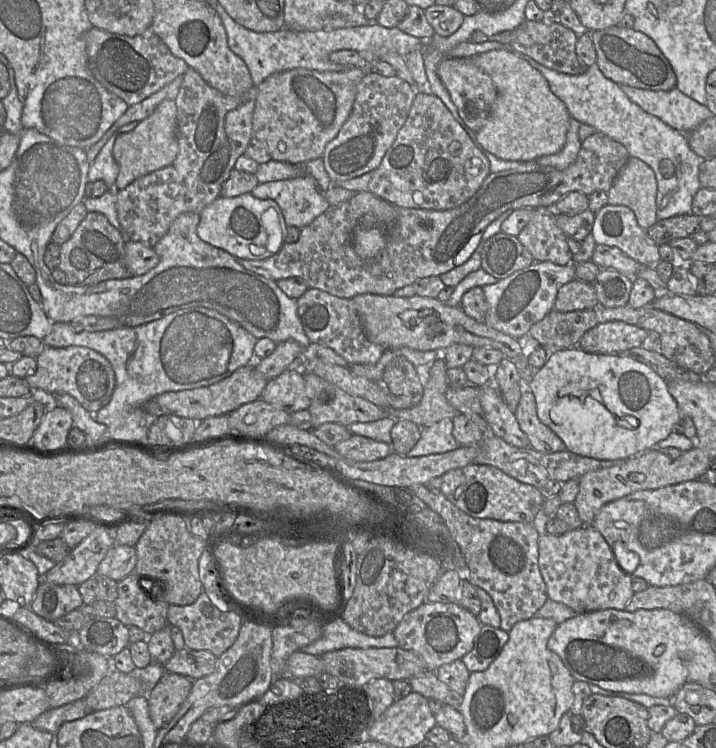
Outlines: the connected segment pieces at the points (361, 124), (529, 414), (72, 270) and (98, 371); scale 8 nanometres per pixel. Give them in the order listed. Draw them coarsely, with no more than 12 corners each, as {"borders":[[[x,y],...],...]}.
{"borders":[[[368,71],[325,147],[333,184],[374,171],[417,91]],[[522,392],[515,415],[534,450],[567,449],[539,419],[535,396]],[[88,212],[60,245],[68,285],[129,278],[121,233]],[[44,345],[32,390],[67,393],[90,413],[116,385],[108,359]]]}

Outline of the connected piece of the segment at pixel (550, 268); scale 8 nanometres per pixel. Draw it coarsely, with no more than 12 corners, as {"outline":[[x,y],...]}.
{"outline":[[534,262],[482,287],[485,324],[513,338],[551,310],[575,266]]}

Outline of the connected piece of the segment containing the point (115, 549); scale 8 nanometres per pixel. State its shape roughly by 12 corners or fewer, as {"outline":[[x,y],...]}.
{"outline":[[115,544],[97,576],[121,581],[137,563],[135,547]]}

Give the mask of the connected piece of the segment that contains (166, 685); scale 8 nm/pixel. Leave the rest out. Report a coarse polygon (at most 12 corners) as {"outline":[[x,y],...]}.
{"outline":[[165,672],[148,694],[158,730],[175,716],[192,683]]}

